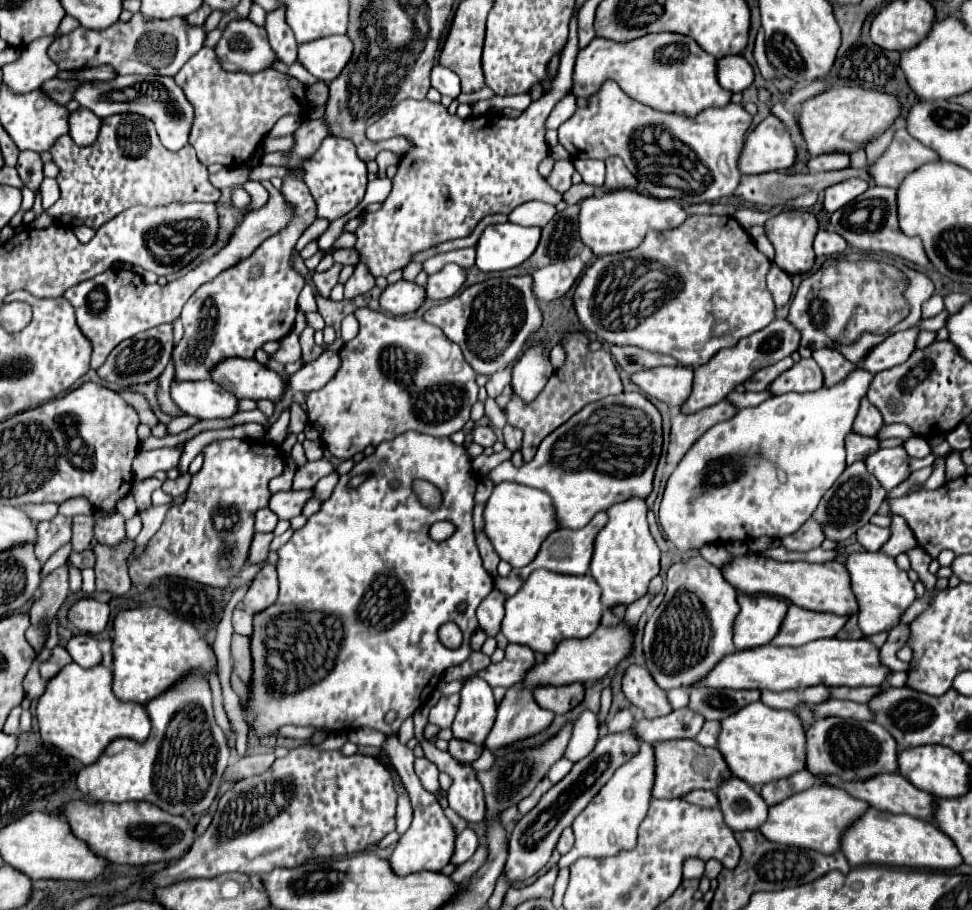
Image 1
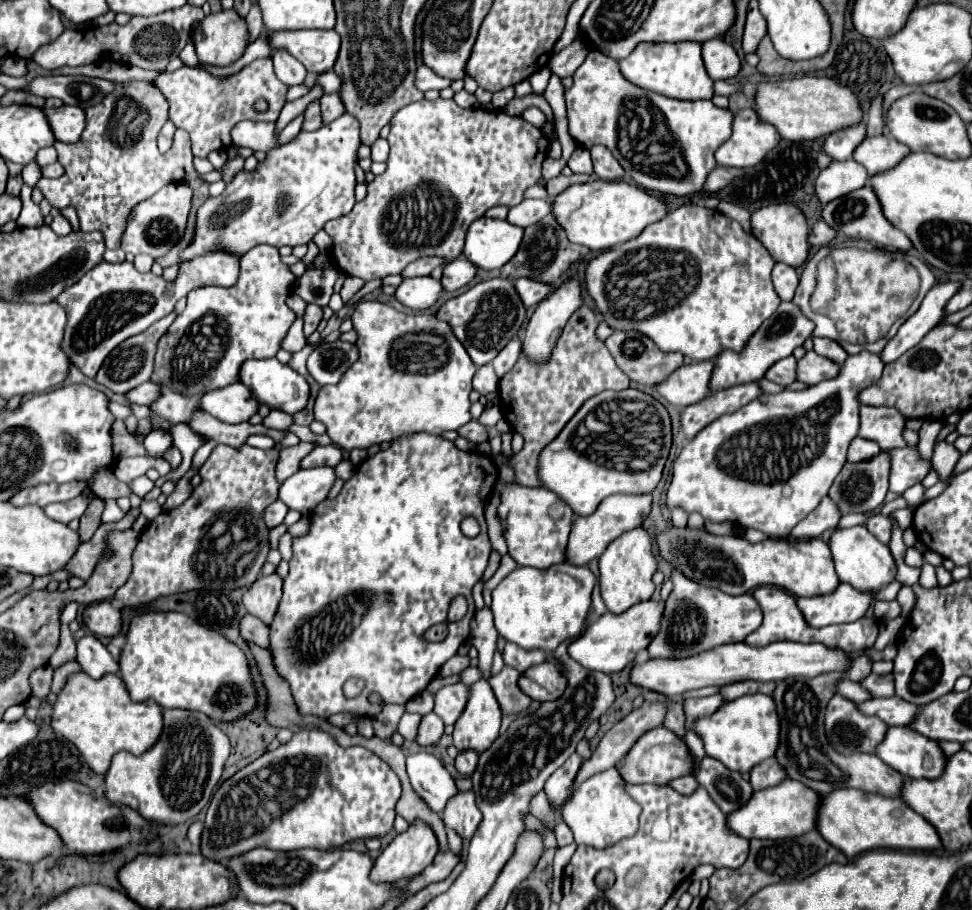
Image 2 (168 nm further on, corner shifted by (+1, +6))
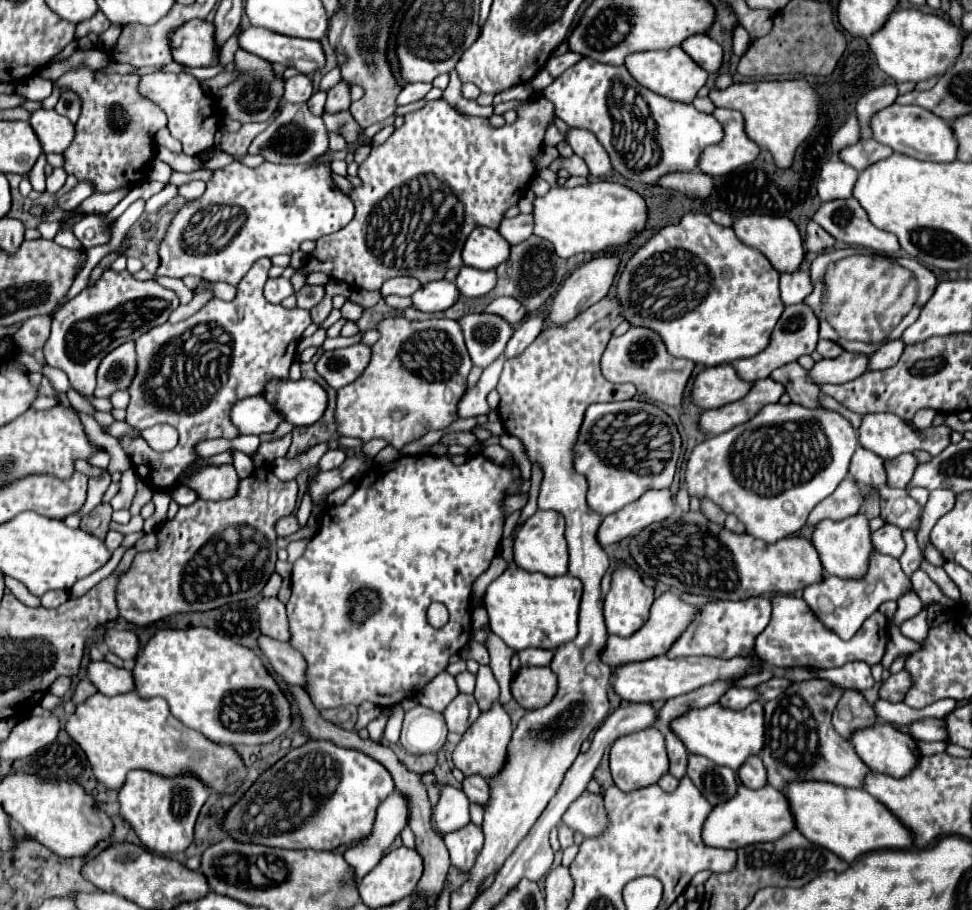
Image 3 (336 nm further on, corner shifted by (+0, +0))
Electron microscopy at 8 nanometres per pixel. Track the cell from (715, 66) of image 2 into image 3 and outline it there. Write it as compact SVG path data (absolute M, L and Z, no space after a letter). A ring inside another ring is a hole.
M695 35L683 41L683 51L695 61L699 63L707 73L717 73L723 61L723 51L719 47L719 43L715 43L711 37L707 35Z

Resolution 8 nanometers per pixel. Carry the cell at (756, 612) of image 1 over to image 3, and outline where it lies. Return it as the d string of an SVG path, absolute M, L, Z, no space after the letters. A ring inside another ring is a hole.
M777 595L773 597L773 615L765 631L755 641L755 653L773 667L811 667L811 669L827 669L827 667L841 667L849 661L865 661L867 665L881 663L885 655L889 633L889 619L883 613L873 613L865 625L849 639L843 641L837 633L821 625L817 615L805 605L801 597L793 595Z

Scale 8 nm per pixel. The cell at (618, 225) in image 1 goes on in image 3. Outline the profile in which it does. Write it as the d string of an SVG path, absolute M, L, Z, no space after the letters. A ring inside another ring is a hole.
M595 181L573 189L551 187L545 195L535 197L533 219L533 235L553 243L555 253L569 259L577 253L601 253L607 247L631 241L631 237L645 227L647 207L643 197L625 185Z

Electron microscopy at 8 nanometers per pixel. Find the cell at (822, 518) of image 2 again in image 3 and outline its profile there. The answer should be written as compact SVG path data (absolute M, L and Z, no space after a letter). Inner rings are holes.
M843 479L841 485L835 489L833 495L829 495L827 499L823 499L809 515L809 525L815 525L817 521L823 521L823 519L833 519L833 521L839 521L839 519L845 519L849 515L855 515L863 503L863 497L861 493L857 493L857 483L853 479Z

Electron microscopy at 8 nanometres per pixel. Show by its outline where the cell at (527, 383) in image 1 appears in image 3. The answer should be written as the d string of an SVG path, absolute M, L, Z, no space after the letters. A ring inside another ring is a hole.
M603 255L603 257L593 257L591 261L587 261L581 267L577 267L569 275L569 279L563 283L563 287L559 289L559 293L555 295L555 299L551 301L549 315L547 315L547 325L549 323L563 325L563 323L575 319L587 307L591 307L597 301L601 301L609 293L613 281L615 281L615 275L619 271L619 263L621 263L621 257L619 255Z

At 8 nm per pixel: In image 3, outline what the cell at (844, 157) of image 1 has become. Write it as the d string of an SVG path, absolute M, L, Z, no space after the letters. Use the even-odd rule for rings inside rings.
M881 85L871 91L867 91L859 101L857 101L857 115L859 115L859 125L861 125L861 137L869 139L869 119L873 113L877 113L883 107L889 107L897 99L897 87L895 85Z

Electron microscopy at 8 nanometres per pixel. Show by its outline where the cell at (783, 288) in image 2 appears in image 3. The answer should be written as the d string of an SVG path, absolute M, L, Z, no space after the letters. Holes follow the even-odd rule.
M793 271L793 273L783 273L781 275L781 299L785 305L801 303L809 293L811 293L811 275L809 271Z

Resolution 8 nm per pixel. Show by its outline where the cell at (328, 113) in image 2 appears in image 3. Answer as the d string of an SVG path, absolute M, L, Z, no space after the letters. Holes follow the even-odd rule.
M341 79L335 87L329 89L325 111L327 113L337 113L337 111L349 109L349 105L351 105L351 85Z

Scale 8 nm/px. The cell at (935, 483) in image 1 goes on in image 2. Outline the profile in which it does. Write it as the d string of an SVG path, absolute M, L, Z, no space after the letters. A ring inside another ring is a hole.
M916 483L912 489L904 491L904 499L906 499L906 503L908 503L910 507L916 507L918 501L924 499L924 491L926 491L926 489L922 487L922 483Z

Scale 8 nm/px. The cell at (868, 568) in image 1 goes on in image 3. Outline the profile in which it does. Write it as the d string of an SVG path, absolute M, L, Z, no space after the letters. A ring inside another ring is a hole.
M861 513L853 517L845 517L841 521L819 521L813 527L811 543L815 545L823 571L837 577L863 577L869 565L869 553L871 553L871 531L869 531L869 519Z

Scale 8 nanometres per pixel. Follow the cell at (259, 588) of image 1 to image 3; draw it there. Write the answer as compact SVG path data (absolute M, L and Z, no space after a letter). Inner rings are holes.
M263 597L257 605L259 629L263 635L277 641L289 641L289 621L285 605L277 597Z

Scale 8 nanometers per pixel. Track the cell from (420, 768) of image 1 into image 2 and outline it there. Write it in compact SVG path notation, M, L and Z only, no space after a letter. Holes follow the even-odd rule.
M414 753L406 759L408 777L414 791L428 803L436 813L442 813L448 799L456 795L454 777L444 769L438 757L430 753Z

